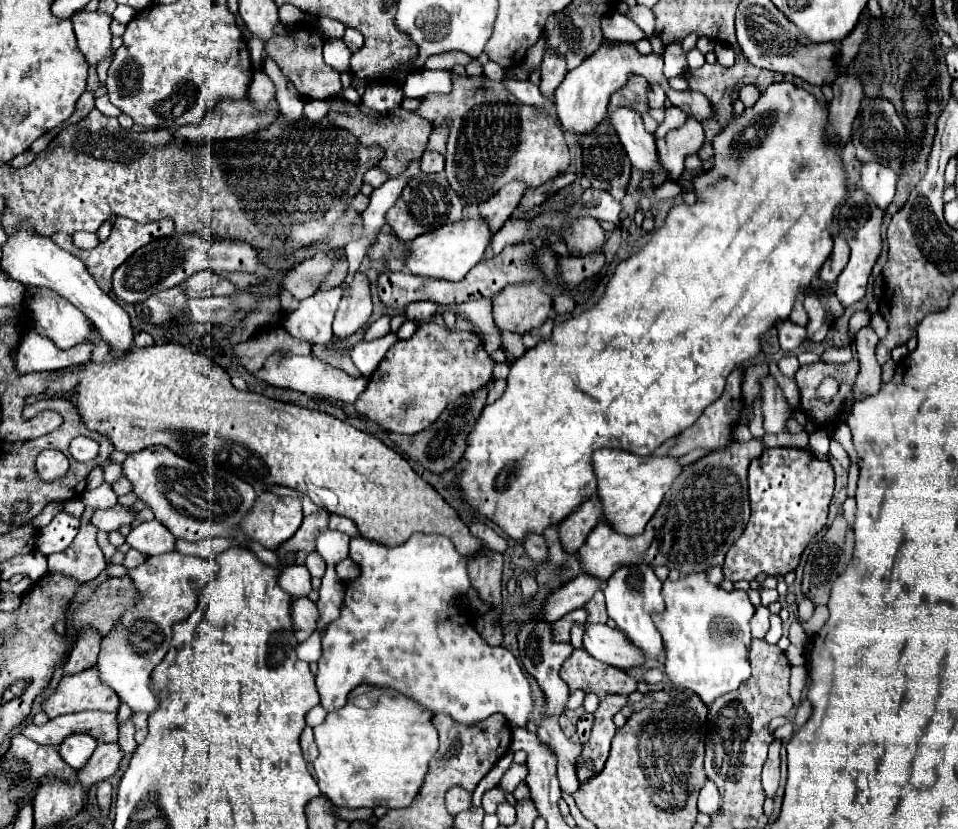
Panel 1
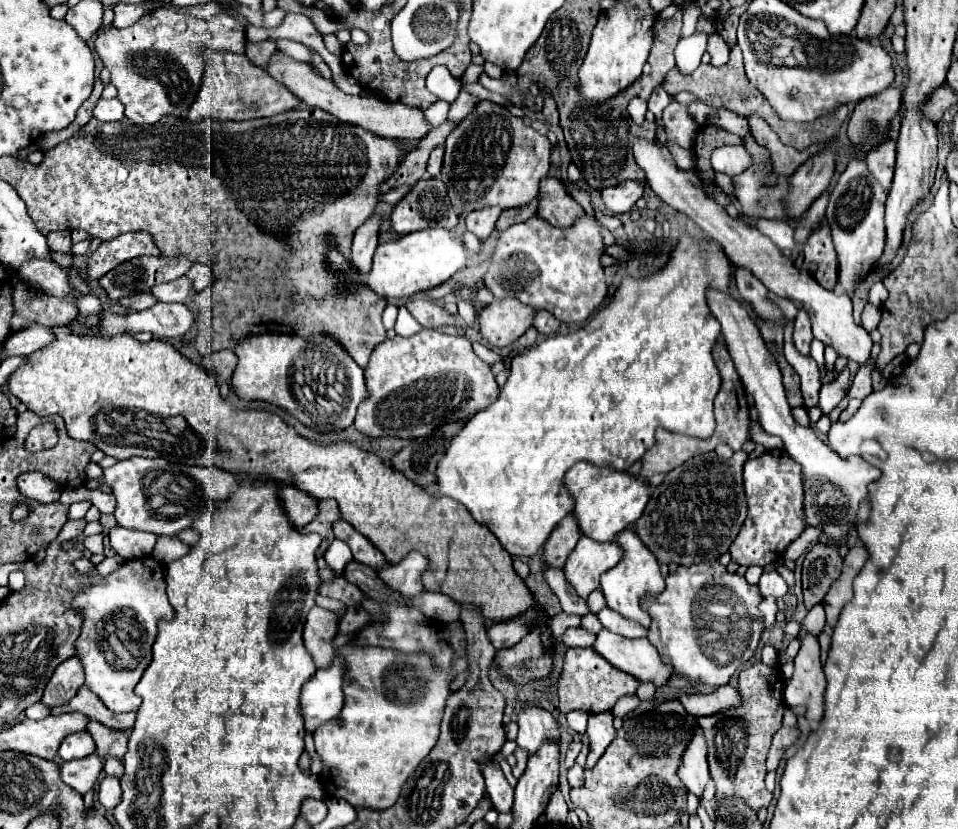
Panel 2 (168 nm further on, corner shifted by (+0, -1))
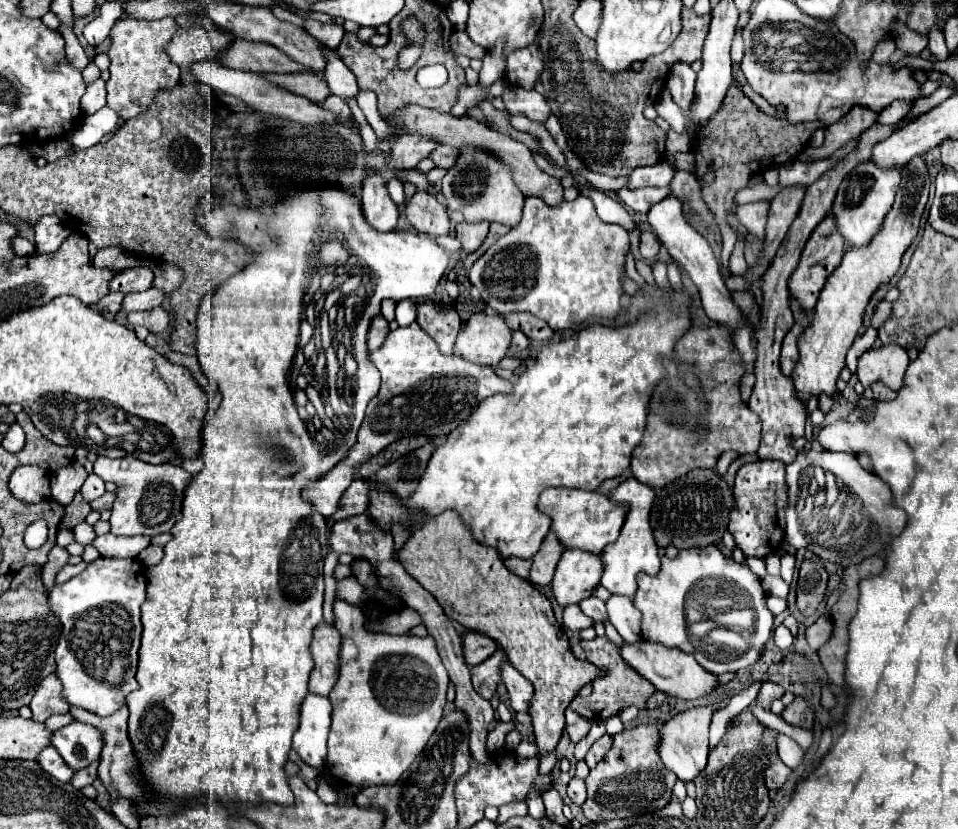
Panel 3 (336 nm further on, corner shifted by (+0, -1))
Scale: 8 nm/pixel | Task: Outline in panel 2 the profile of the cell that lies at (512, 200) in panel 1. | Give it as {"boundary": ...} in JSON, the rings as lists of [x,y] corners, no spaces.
{"boundary":[[[496,206],[494,208],[476,210],[476,212],[472,212],[472,214],[466,216],[466,228],[472,234],[476,234],[478,240],[486,240],[492,234],[492,230],[494,230],[494,224],[496,224],[500,212],[502,210],[496,210]]]}

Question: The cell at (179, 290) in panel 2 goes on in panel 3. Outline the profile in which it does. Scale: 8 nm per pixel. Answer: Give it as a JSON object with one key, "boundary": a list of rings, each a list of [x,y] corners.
{"boundary":[[[150,288],[144,292],[136,294],[126,294],[124,298],[124,312],[134,312],[134,310],[152,310],[156,306],[162,306],[166,298],[166,292],[160,288]]]}

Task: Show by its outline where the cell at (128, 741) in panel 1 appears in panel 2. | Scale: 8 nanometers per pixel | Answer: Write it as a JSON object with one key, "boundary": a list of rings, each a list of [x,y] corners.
{"boundary":[[[104,778],[100,782],[100,790],[98,790],[98,802],[106,808],[106,810],[114,810],[120,804],[122,798],[122,790],[116,778]]]}

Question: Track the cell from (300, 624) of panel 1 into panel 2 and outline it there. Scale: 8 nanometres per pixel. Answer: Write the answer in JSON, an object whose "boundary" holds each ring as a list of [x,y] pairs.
{"boundary":[[[314,606],[304,624],[304,646],[316,668],[328,668],[336,656],[334,638],[338,634],[338,616],[330,610]]]}

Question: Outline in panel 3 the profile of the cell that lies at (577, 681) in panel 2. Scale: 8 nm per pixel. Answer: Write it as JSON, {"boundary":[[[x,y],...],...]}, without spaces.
{"boundary":[[[594,638],[590,642],[582,640],[580,646],[584,648],[586,652],[586,658],[588,662],[592,662],[594,666],[598,666],[600,670],[604,670],[604,674],[600,674],[596,680],[594,680],[594,688],[592,688],[592,694],[582,698],[582,696],[576,696],[574,702],[570,704],[570,708],[580,714],[582,718],[586,720],[594,720],[594,722],[606,722],[608,718],[616,716],[622,708],[626,706],[638,706],[638,708],[644,708],[644,702],[646,698],[654,692],[654,686],[644,680],[640,674],[636,674],[636,670],[632,670],[622,658],[620,658],[620,652],[618,652],[618,646],[612,644],[608,638]]]}

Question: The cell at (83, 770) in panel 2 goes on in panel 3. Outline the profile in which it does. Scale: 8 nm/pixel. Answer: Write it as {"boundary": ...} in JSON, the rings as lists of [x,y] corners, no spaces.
{"boundary":[[[54,746],[44,748],[36,760],[38,760],[38,764],[40,764],[50,776],[54,776],[54,778],[60,780],[60,782],[70,782],[72,776],[76,774],[76,770],[72,770],[72,768],[60,758],[60,754],[58,754],[58,750],[56,750]]]}

